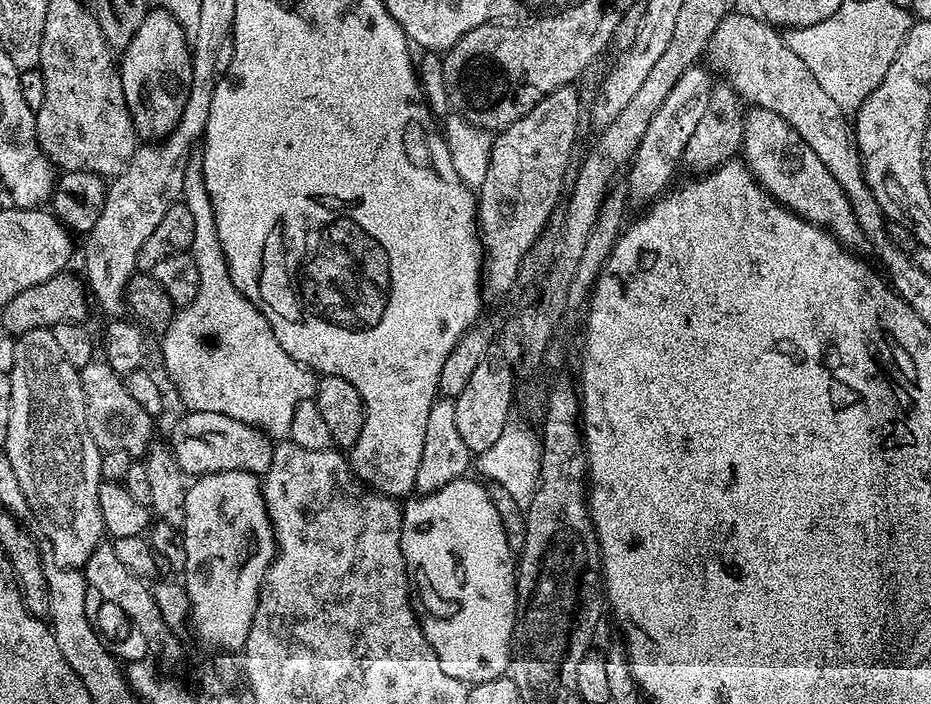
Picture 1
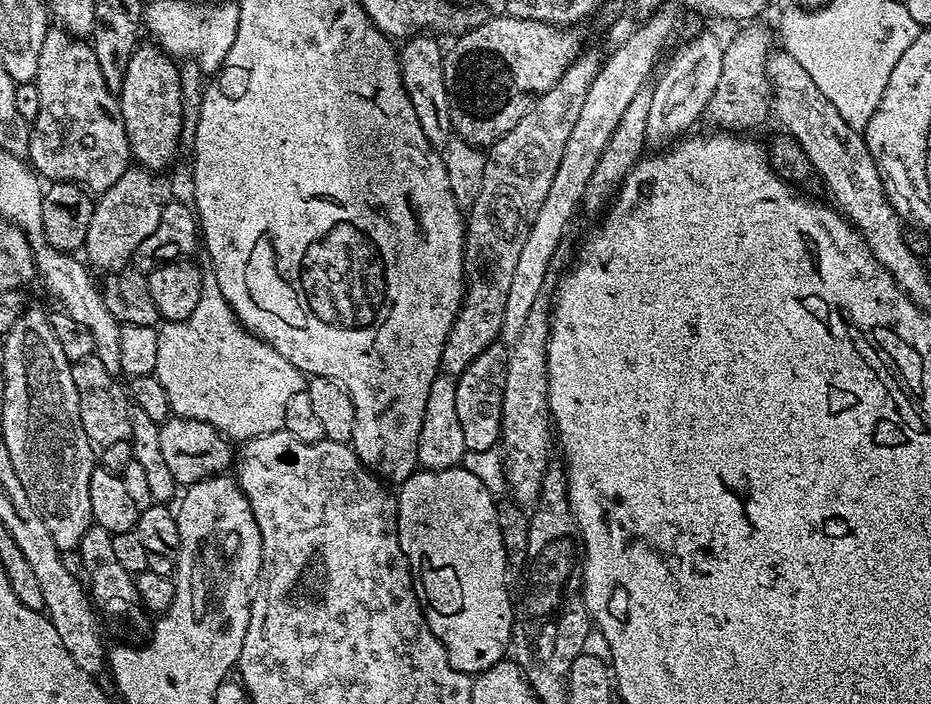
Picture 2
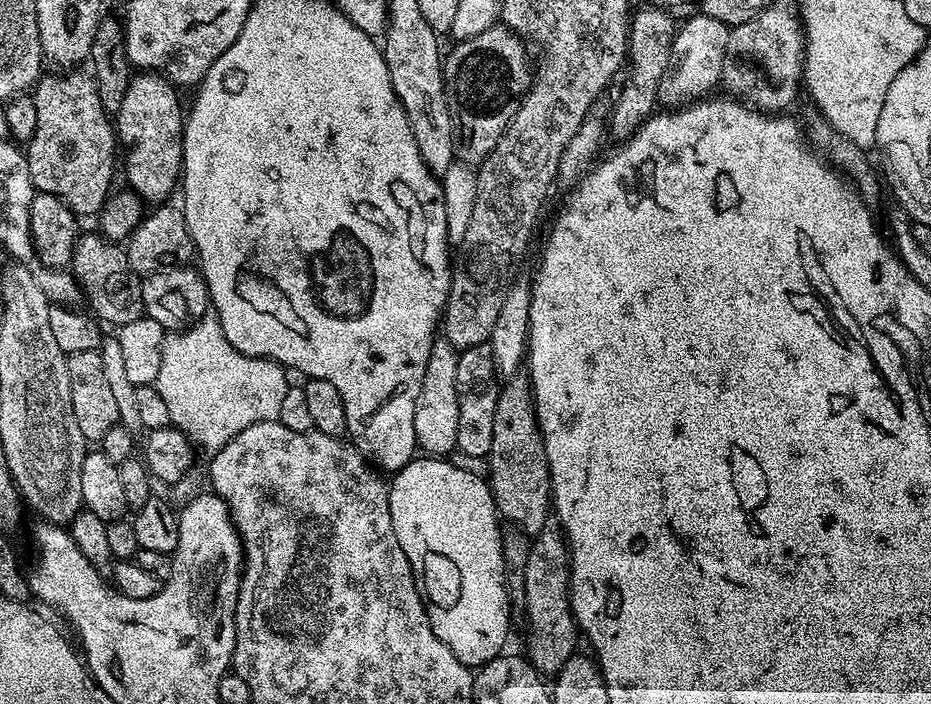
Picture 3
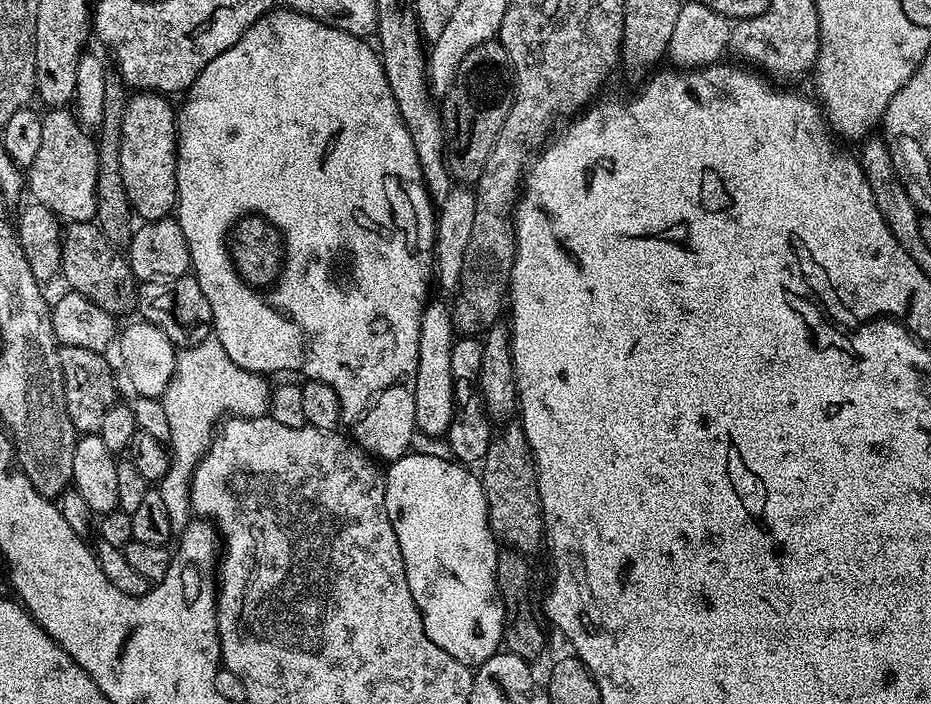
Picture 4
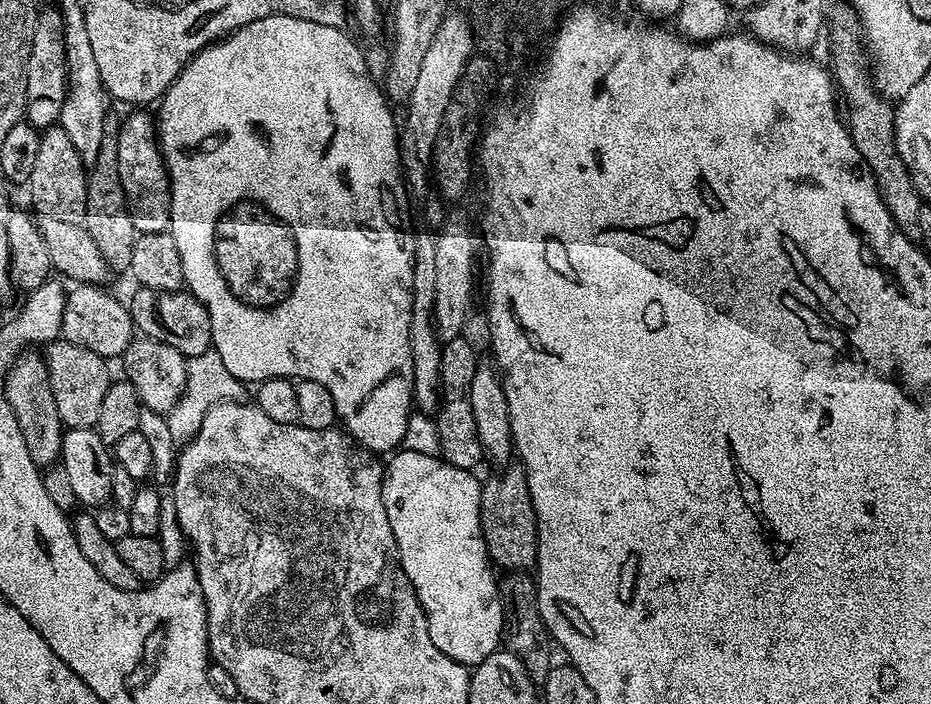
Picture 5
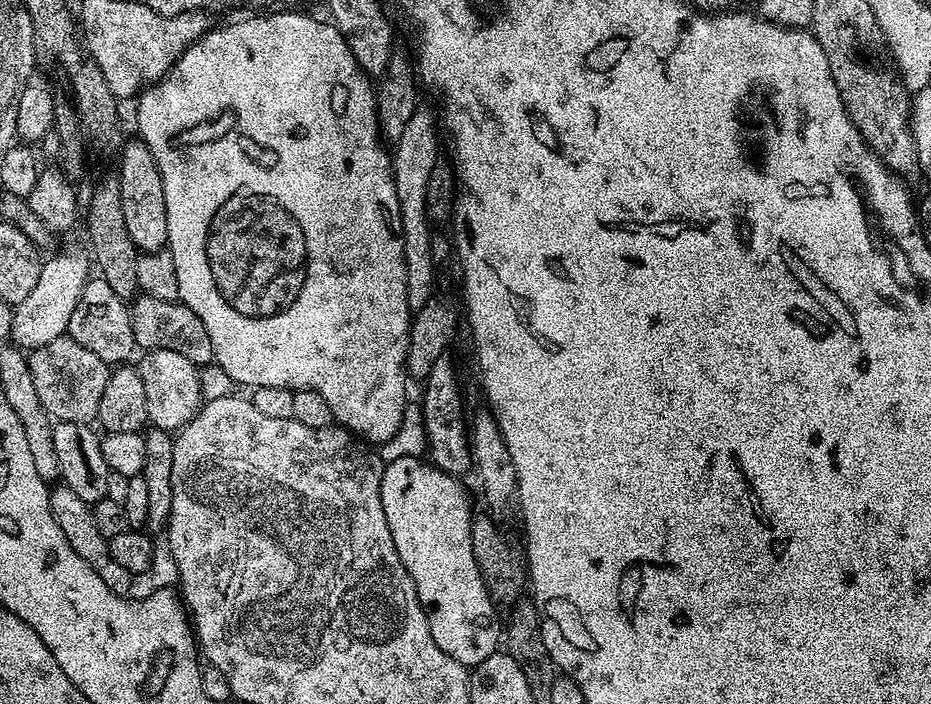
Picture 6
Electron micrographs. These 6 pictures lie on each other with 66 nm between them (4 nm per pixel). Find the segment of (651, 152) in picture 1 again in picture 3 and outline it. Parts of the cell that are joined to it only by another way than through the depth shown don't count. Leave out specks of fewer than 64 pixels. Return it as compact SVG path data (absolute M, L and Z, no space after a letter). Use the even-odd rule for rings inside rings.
M692 14L687 18L689 20L677 27L676 35L672 38L668 68L660 80L658 100L664 106L676 106L681 102L699 100L709 93L707 91L710 88L720 84L729 25L699 14Z

